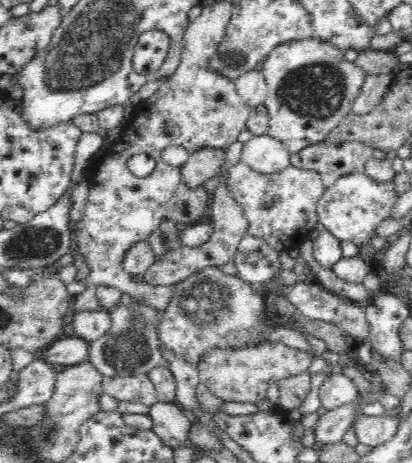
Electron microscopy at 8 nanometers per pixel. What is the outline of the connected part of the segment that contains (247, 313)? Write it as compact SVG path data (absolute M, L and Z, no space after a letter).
M206 267L178 282L172 291L172 299L166 305L157 327L159 341L168 352L182 358L196 370L203 358L216 349L244 350L270 342L270 333L285 322L285 317L272 308L271 298L267 294L258 293L252 284L238 277L230 267Z

